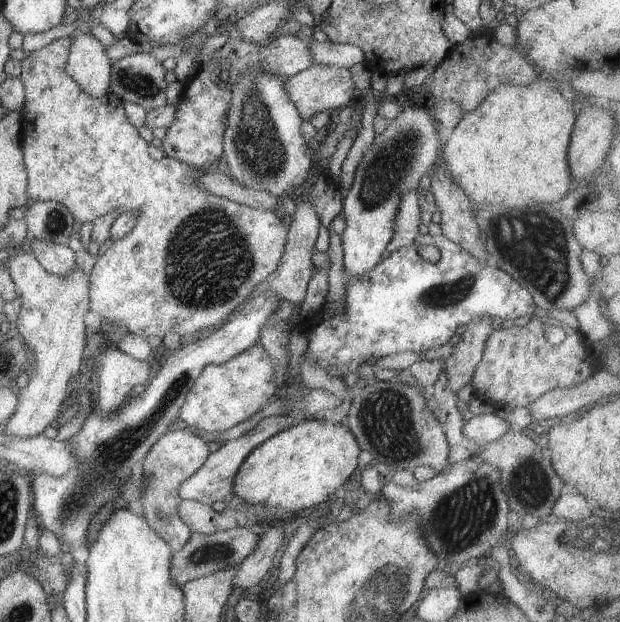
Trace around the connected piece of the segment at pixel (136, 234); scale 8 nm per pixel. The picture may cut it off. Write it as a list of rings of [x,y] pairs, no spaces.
[[[70,36],[66,38],[54,38],[44,48],[28,52],[26,58],[21,61],[21,72],[19,75],[24,84],[25,98],[21,107],[21,150],[22,159],[27,169],[28,184],[25,186],[25,196],[28,203],[37,201],[53,201],[62,204],[72,216],[73,221],[84,223],[93,222],[102,214],[110,211],[135,212],[136,223],[130,232],[122,239],[113,242],[108,252],[96,257],[96,263],[91,270],[90,287],[88,288],[89,310],[100,316],[100,319],[108,323],[123,327],[128,333],[148,338],[156,336],[162,339],[169,333],[176,334],[180,338],[193,334],[198,330],[209,327],[218,328],[224,324],[223,320],[230,315],[230,312],[240,305],[249,293],[257,286],[264,277],[272,273],[277,267],[278,261],[283,253],[286,228],[281,222],[281,211],[268,211],[258,208],[249,208],[239,203],[215,196],[206,190],[196,186],[196,178],[202,170],[197,167],[177,162],[169,157],[161,160],[153,160],[148,156],[146,147],[149,145],[137,134],[137,130],[130,125],[126,119],[122,102],[109,91],[99,98],[92,98],[80,90],[80,84],[76,84],[65,72],[66,56],[70,47]]]

